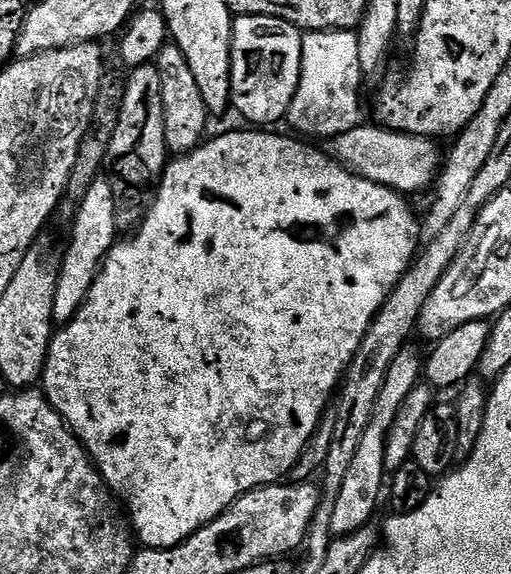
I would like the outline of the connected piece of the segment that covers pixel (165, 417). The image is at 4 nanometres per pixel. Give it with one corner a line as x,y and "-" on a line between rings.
244,128
248,130
232,130
229,134
220,134
217,138
209,137
207,141
196,147
188,154
181,154
173,157
168,165
164,167
164,177
160,179
159,187
156,191
156,201
153,202
151,210
145,216
144,221
139,223
138,229
125,240
117,241
112,247
108,257
104,259
100,275
94,280
90,288
87,300
82,304
82,308
76,313
76,317
71,322
61,325
53,333
52,346
48,350
48,359
44,365
42,375
42,393
48,402
59,414
64,417
64,423
68,429
84,443
84,448
88,455
95,462
97,470
104,477
104,483
109,490
116,495
117,499
126,507
127,517
134,531
135,537
144,541
143,545
150,550
165,550
171,546
177,546
180,542
185,542
194,532
198,532
202,527
214,521
223,510
228,509
233,502
242,494
249,494
252,490
257,490
259,486
271,486
287,479
292,473
294,464
302,456
310,436
320,426
320,420
324,416
324,411
329,409
342,379
348,373
348,366
354,360
370,324
376,319
377,312
384,306
384,301
390,296
390,292
402,280
404,275
411,269
414,259
418,254
416,245
422,242
422,222
412,211
412,206
407,197
398,190
391,190
388,186
378,184
374,180
366,180
358,176
347,166
341,166
331,153
323,154
320,150
315,150
312,146
307,146
307,141
299,137
291,136
287,138
284,134
268,134
264,128

